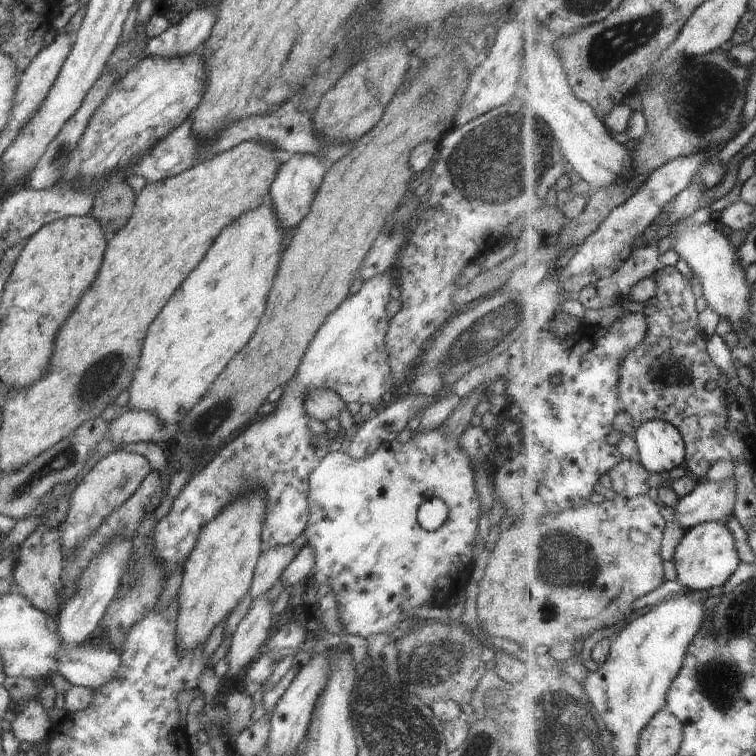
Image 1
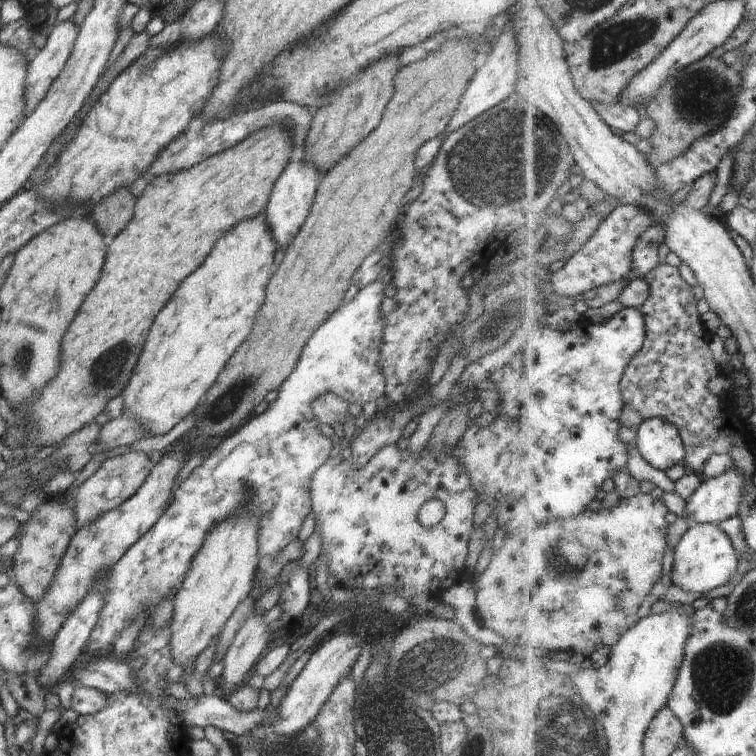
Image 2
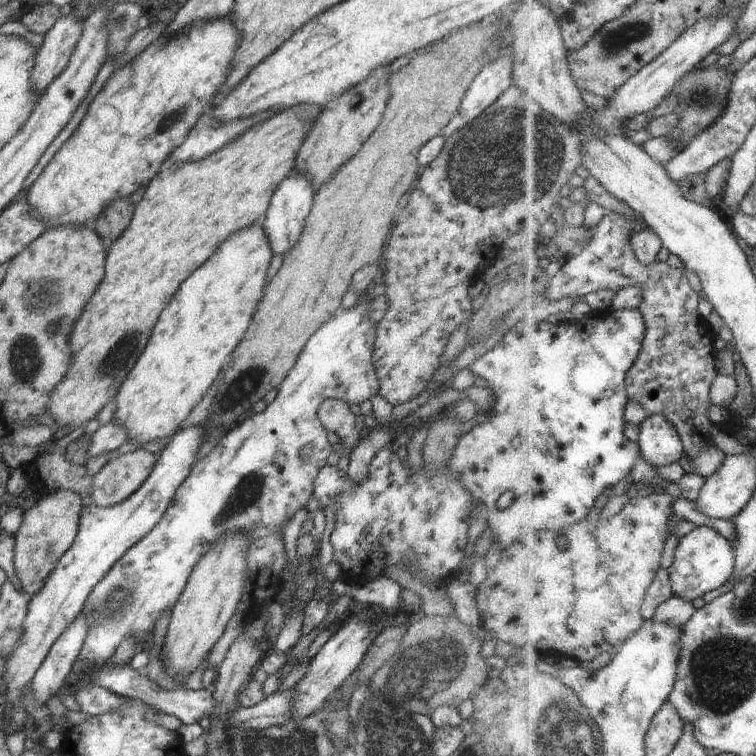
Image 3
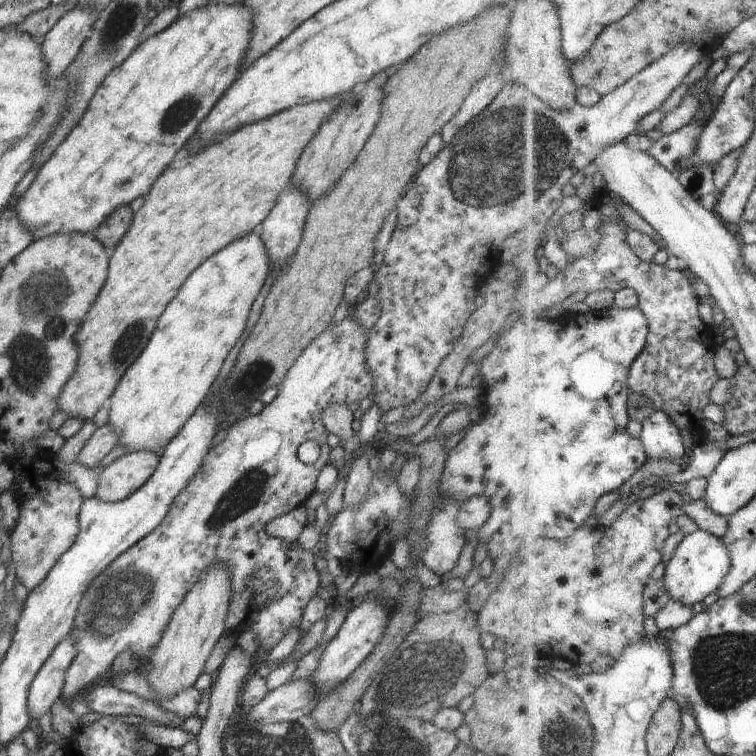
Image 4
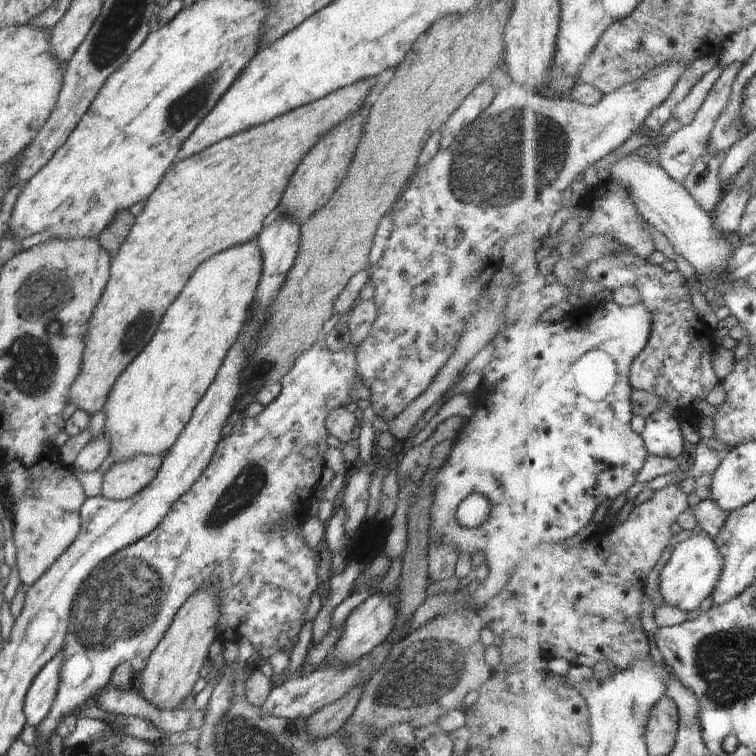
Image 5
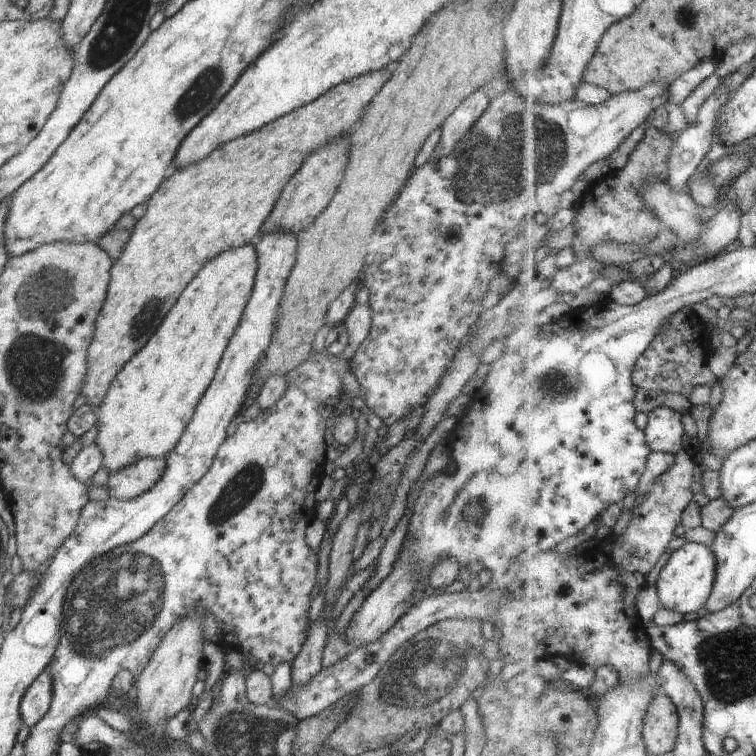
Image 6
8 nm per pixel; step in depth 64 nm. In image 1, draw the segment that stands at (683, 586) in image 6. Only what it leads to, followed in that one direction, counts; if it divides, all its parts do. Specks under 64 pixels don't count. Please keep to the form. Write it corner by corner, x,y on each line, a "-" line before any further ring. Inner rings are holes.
711,521
688,530
675,559
678,582
692,591
718,590
734,576
742,564
737,535
728,522

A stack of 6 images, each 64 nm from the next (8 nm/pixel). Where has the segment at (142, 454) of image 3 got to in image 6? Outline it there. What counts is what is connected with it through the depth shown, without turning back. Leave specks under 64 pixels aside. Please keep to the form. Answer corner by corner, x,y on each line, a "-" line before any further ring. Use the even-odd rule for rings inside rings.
144,458
132,466
108,474
106,490
110,497
132,500
148,492
162,478
166,470
166,458

